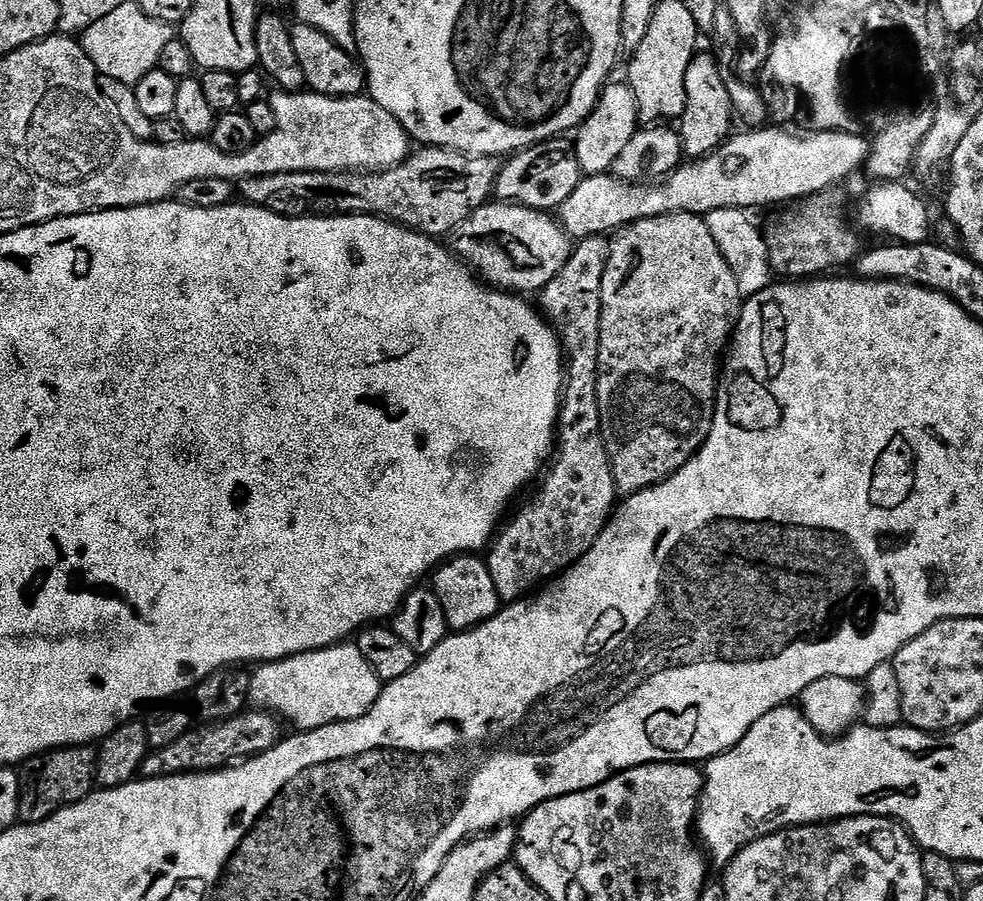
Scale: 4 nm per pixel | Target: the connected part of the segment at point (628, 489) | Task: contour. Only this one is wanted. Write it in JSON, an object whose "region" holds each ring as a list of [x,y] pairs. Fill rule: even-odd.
{"region":[[[689,212],[662,214],[654,218],[636,220],[625,228],[617,228],[608,240],[608,261],[602,274],[600,291],[600,345],[598,346],[598,410],[600,411],[600,433],[610,458],[612,473],[616,479],[616,491],[620,494],[644,492],[655,484],[660,484],[673,476],[678,469],[686,466],[691,456],[695,456],[710,434],[710,426],[716,409],[716,385],[720,382],[722,357],[729,347],[736,321],[740,318],[742,297],[734,272],[727,265],[718,244],[710,234],[705,217]]]}

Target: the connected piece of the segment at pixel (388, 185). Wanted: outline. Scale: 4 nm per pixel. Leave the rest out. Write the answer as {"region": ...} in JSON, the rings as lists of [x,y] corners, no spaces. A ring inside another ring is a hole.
{"region":[[[431,146],[417,147],[396,168],[384,172],[291,172],[290,174],[270,174],[258,178],[239,181],[238,196],[245,204],[255,204],[258,208],[270,208],[274,212],[289,216],[310,216],[324,214],[331,209],[341,216],[380,216],[394,224],[420,232],[424,236],[444,238],[455,233],[456,228],[474,210],[489,203],[500,173],[501,161],[495,156],[465,156],[449,148]]]}

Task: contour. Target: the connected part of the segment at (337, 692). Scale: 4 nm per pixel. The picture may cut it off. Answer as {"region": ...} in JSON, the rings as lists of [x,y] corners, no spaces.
{"region":[[[355,643],[334,644],[331,648],[323,648],[320,652],[304,652],[301,656],[289,656],[286,660],[273,660],[271,664],[259,665],[251,673],[252,681],[248,691],[248,699],[253,709],[269,713],[281,721],[293,724],[293,729],[309,732],[327,724],[337,724],[343,720],[356,720],[374,706],[380,696],[382,682],[374,670],[370,670],[370,662],[362,658]]]}

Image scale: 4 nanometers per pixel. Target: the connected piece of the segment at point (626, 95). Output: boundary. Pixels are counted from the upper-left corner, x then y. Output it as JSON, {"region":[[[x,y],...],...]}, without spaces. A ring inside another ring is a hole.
{"region":[[[628,83],[605,84],[594,110],[574,132],[574,147],[581,173],[584,176],[602,176],[611,173],[614,162],[618,162],[618,154],[622,154],[622,150],[630,142],[630,138],[634,138],[641,124],[638,102],[634,102],[634,94]]]}

